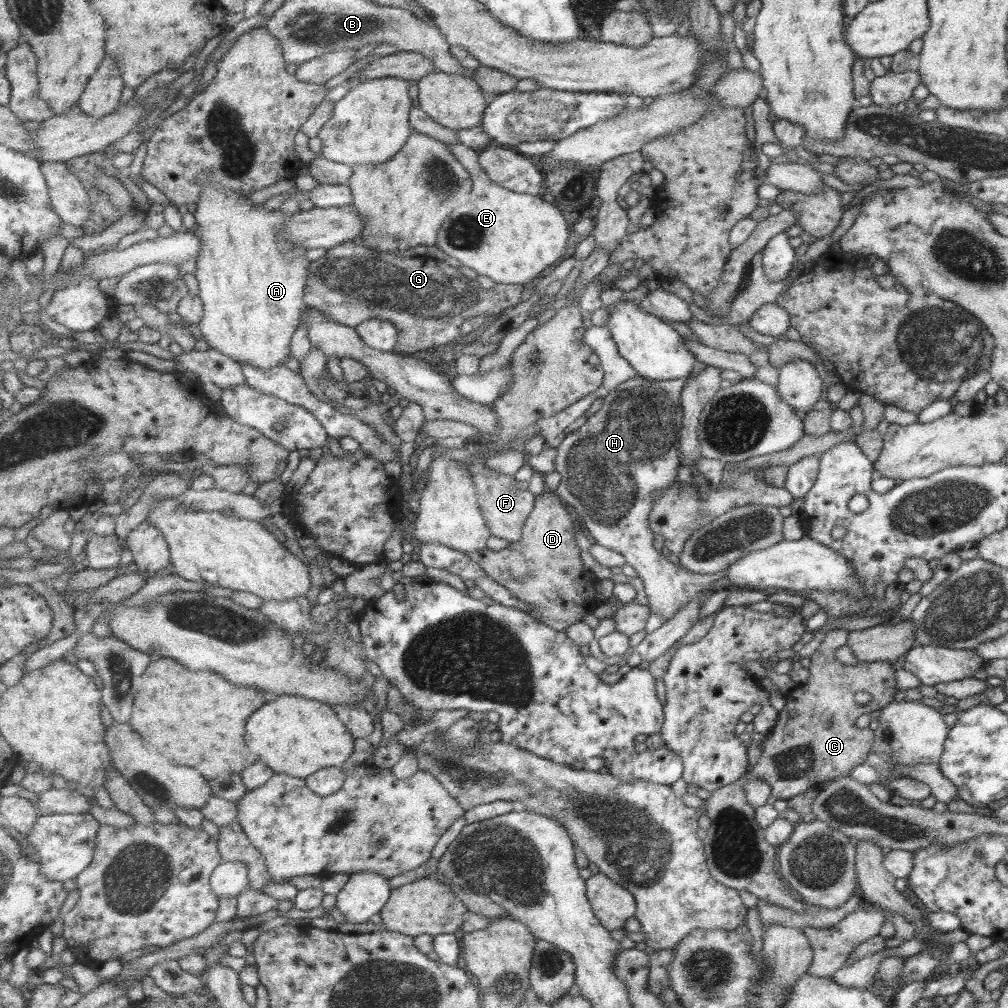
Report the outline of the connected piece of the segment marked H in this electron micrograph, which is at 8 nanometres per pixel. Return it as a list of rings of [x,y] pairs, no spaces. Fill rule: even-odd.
[[[642,375],[628,380],[619,386],[617,389],[614,389],[610,396],[607,396],[603,401],[603,407],[594,415],[592,415],[589,420],[577,431],[568,434],[567,439],[557,448],[559,450],[558,455],[558,468],[557,471],[561,474],[561,483],[556,490],[556,494],[564,500],[564,503],[567,505],[568,512],[570,512],[570,517],[572,522],[577,522],[581,527],[585,525],[587,530],[583,530],[586,536],[592,535],[596,542],[601,545],[607,546],[608,548],[617,550],[626,556],[627,562],[637,570],[640,578],[644,582],[646,592],[648,594],[650,606],[653,608],[652,612],[656,612],[660,616],[663,616],[667,622],[669,620],[675,619],[676,614],[680,614],[683,611],[684,607],[692,604],[695,601],[696,595],[699,595],[699,592],[706,588],[708,585],[711,585],[716,580],[722,580],[727,573],[725,570],[715,572],[714,574],[704,574],[696,573],[686,566],[680,567],[672,560],[669,560],[668,557],[664,556],[662,551],[656,548],[656,533],[651,529],[651,516],[655,508],[656,499],[659,499],[659,496],[668,492],[674,483],[678,483],[678,474],[680,474],[680,451],[682,449],[682,430],[686,420],[686,412],[683,405],[683,394],[684,389],[687,386],[689,379],[678,379],[678,380],[654,380],[646,378]]]

